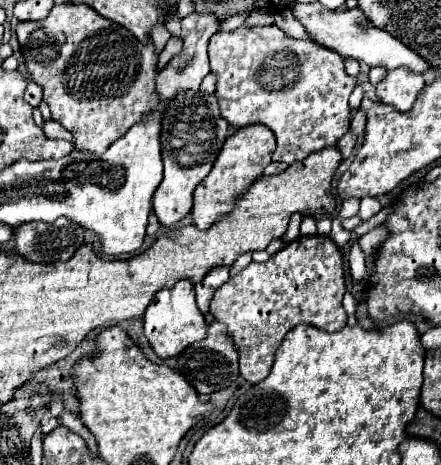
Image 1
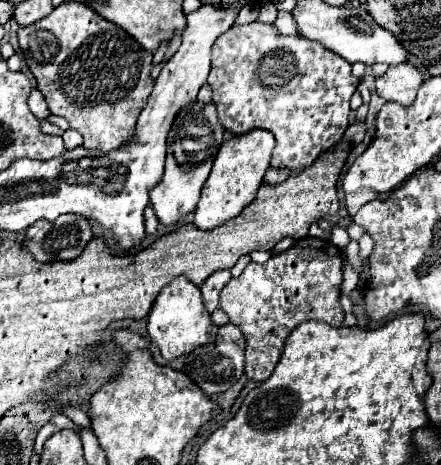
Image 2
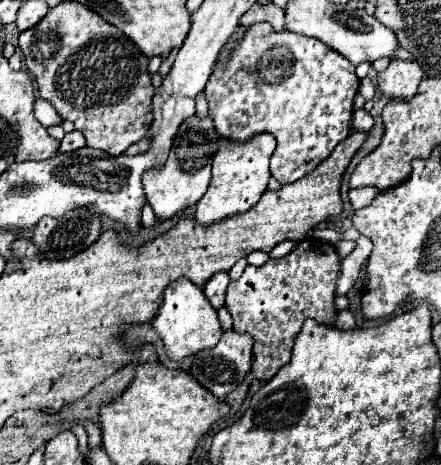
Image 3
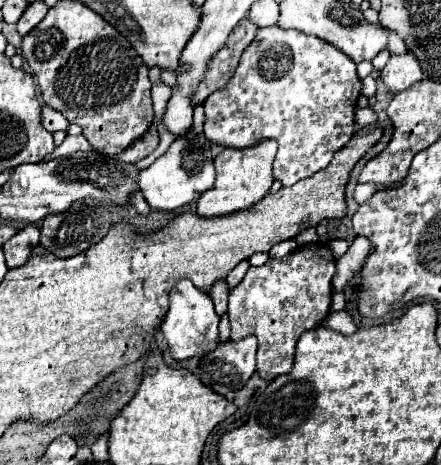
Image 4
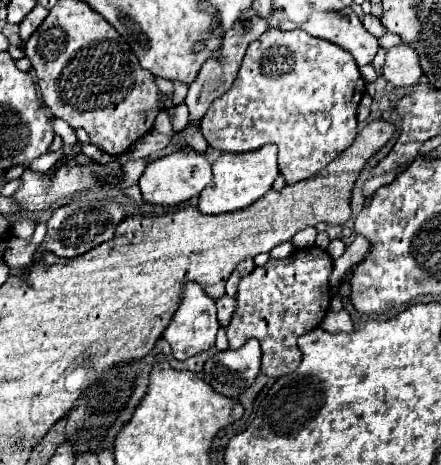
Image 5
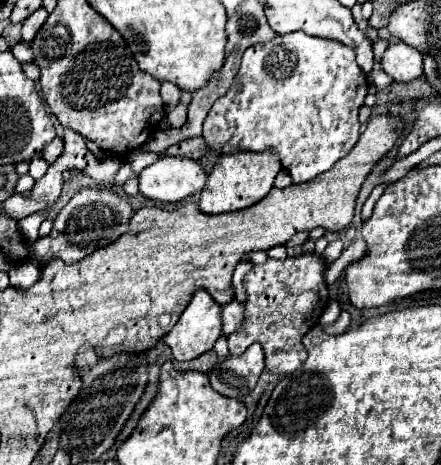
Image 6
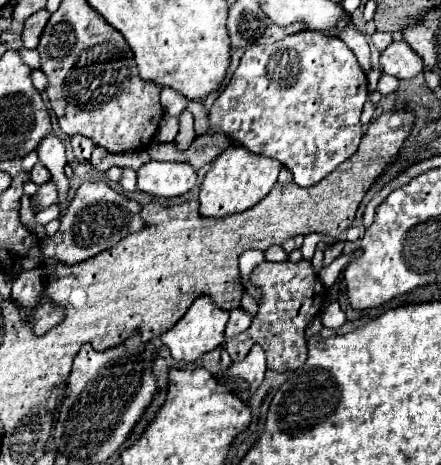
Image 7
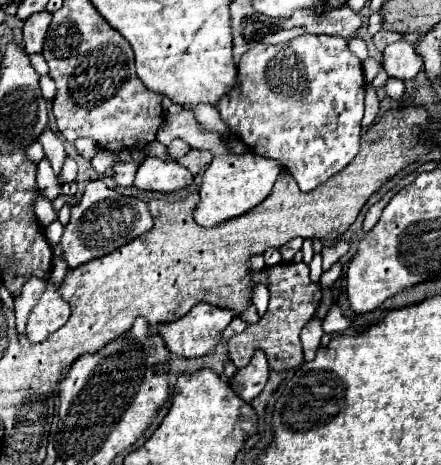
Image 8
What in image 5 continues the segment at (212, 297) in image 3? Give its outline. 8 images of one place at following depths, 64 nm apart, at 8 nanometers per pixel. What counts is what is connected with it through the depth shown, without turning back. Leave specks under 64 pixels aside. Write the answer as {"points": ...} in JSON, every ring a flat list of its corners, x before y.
{"points":[[224,296,224,298,216,300,216,306,218,306,218,320,220,320,220,324,222,324,224,328,228,328,228,324,232,322,232,316,234,316,234,312,236,312,236,302,234,302,234,298]]}

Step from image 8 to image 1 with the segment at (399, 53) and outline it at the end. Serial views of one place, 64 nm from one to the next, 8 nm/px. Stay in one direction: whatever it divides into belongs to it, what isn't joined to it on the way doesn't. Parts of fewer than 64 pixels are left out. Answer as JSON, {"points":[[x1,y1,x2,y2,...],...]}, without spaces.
{"points":[[396,68,386,72,384,80,376,86,376,96,398,110,410,110,424,88,424,78,408,68]]}

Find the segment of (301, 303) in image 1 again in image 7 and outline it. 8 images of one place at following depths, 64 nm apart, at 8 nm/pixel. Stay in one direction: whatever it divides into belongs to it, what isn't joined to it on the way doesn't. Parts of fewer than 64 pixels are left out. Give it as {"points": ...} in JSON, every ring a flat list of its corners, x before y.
{"points":[[308,260,300,262,262,262,252,272,252,282,262,290,262,302,258,304,258,316,250,328,234,338,226,340,226,350,234,362,246,358,254,344,260,344,266,352,268,368,274,372,296,370,306,362,308,350,304,342,304,330,312,318,320,314,324,302,324,286,320,284,314,268]]}

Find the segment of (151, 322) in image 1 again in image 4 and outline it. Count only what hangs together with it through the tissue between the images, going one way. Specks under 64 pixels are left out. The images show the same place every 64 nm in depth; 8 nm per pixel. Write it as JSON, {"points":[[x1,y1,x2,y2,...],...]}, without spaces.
{"points":[[180,280,170,292,170,312,166,314,160,330,168,340,170,354,176,360,186,360,218,346,218,322,212,298,198,290,190,280]]}

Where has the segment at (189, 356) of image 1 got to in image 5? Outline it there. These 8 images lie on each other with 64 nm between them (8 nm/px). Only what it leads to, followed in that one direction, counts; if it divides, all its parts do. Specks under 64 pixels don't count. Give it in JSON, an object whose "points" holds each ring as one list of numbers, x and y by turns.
{"points":[[248,340,244,348,214,354,204,364,200,376,204,376,216,392,228,398,238,398,254,384,260,372,260,358,262,352,258,340]]}

